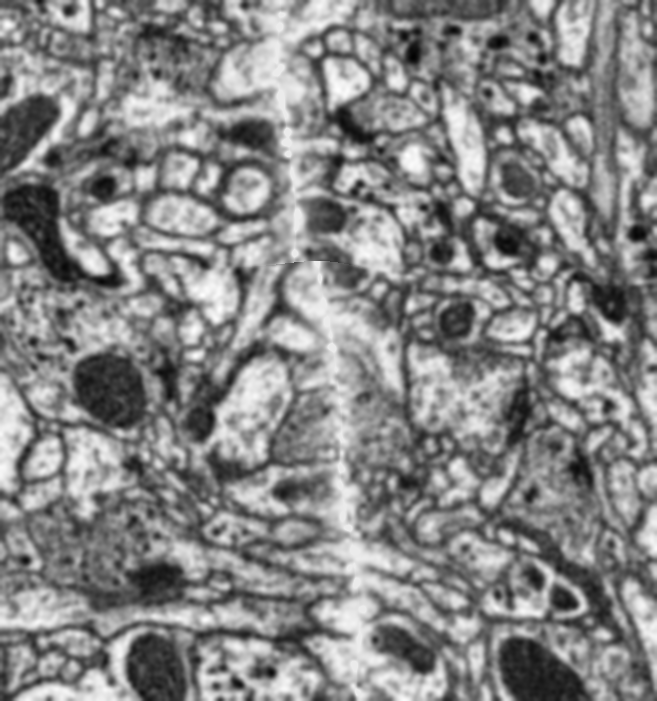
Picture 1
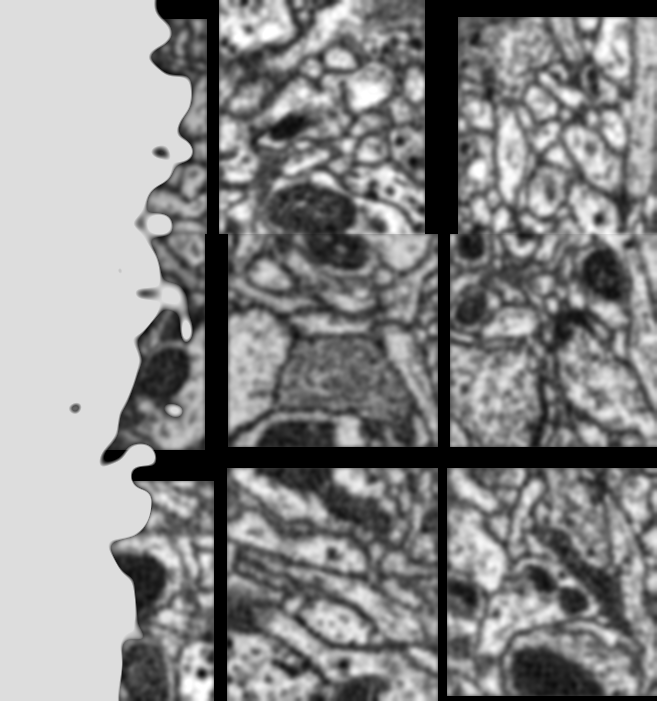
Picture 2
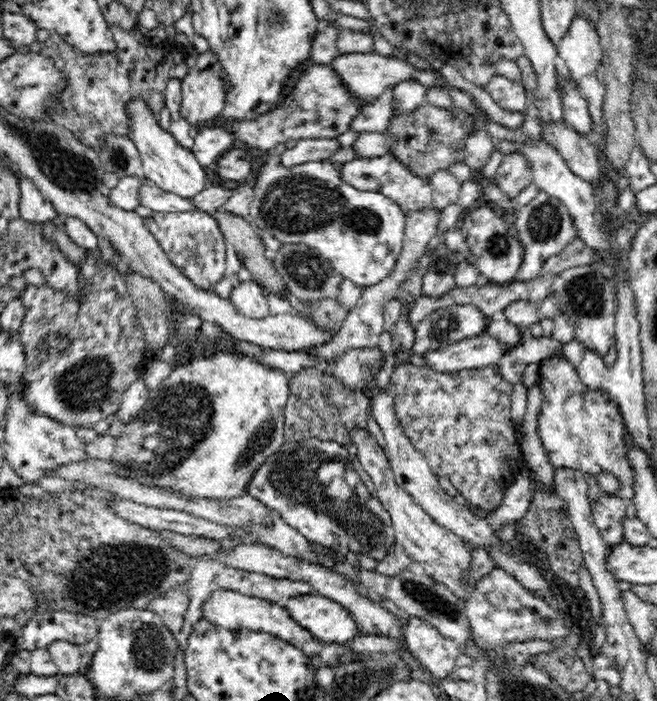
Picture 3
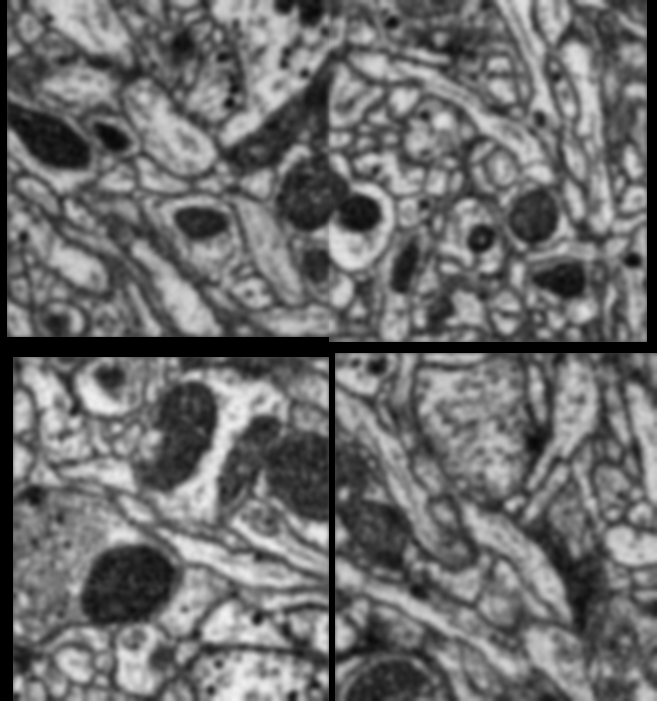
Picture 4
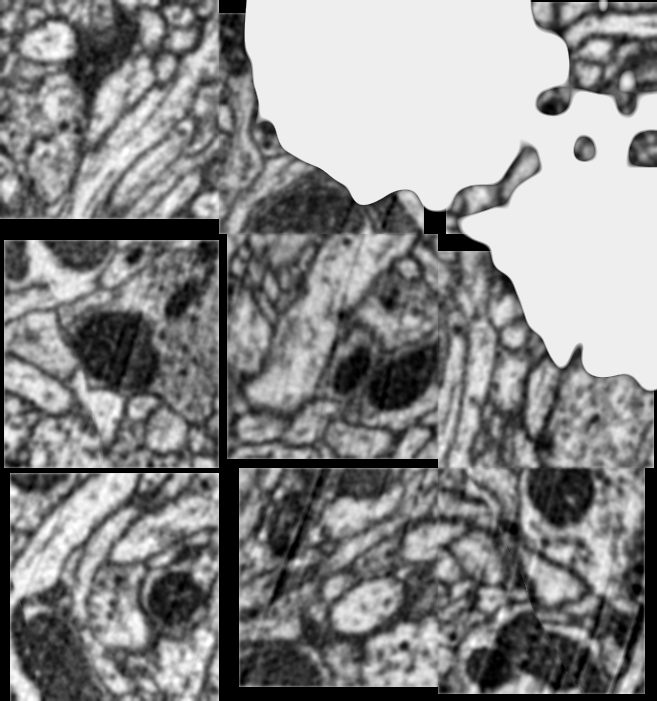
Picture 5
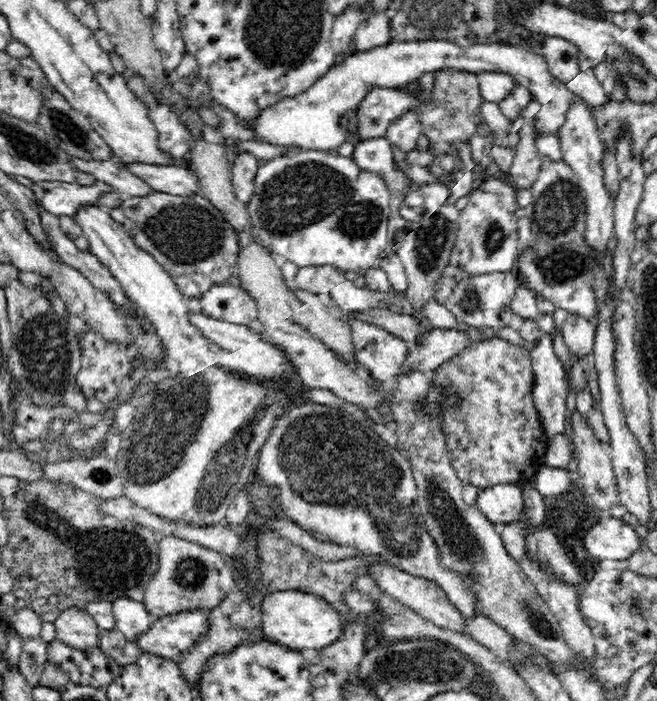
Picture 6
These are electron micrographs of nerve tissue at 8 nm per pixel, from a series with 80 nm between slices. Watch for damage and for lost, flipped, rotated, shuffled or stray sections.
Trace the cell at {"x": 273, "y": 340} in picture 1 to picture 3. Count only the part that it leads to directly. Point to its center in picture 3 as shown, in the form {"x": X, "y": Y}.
{"x": 250, "y": 299}

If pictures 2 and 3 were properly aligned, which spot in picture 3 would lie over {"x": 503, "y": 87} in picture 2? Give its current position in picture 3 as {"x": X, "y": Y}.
{"x": 468, "y": 73}

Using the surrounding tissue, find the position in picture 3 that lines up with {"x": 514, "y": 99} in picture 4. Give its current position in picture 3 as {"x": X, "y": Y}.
{"x": 520, "y": 104}

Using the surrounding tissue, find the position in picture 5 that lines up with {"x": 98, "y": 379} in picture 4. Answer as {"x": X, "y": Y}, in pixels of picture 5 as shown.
{"x": 139, "y": 623}

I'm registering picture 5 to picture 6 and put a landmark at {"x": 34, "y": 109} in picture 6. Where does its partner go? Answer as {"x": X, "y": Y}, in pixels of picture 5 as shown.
{"x": 390, "y": 330}

